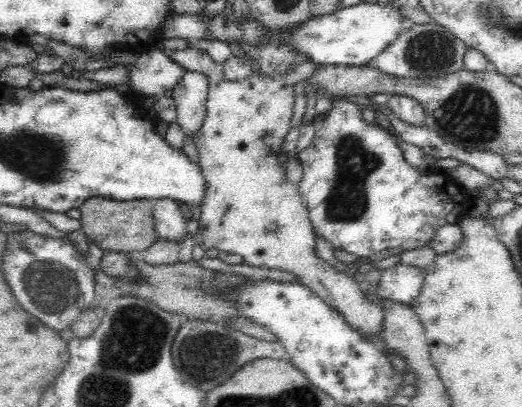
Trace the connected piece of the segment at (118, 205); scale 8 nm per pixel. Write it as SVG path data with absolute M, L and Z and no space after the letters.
M96 197L85 201L78 210L81 232L85 233L89 243L95 244L103 252L129 254L145 251L158 240L154 230L154 207L151 208L149 200L117 201Z

